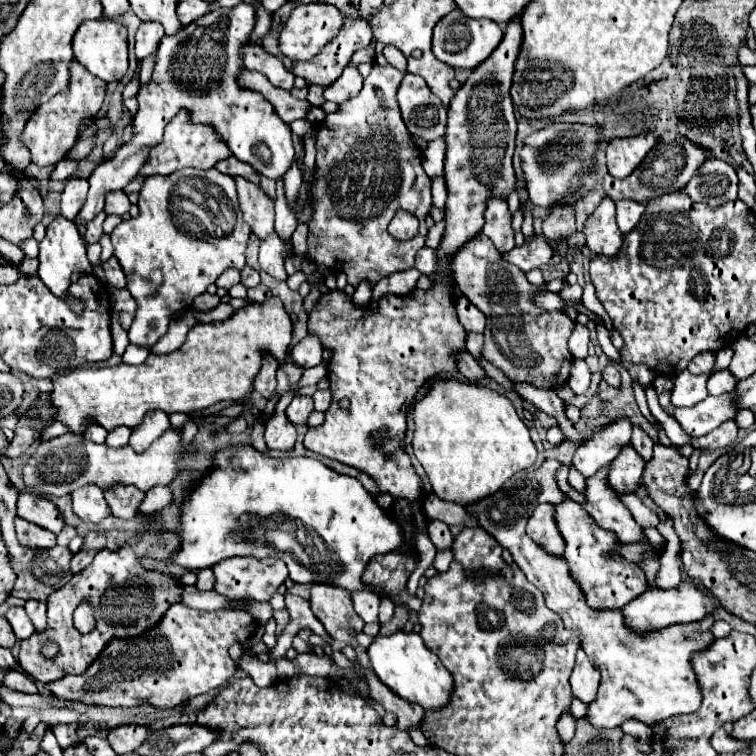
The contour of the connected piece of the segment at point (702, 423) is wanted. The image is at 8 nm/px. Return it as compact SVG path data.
M731 390L721 396L707 396L691 408L677 408L673 416L687 430L687 434L705 436L725 420L735 418L735 414L735 390Z

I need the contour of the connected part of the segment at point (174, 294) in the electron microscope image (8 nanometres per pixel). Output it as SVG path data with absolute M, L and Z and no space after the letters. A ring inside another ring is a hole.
M187 168L187 170L181 170L179 174L171 176L173 180L169 176L159 176L159 174L147 178L145 184L143 184L143 188L141 188L141 192L139 192L139 216L135 216L131 220L123 220L111 232L111 242L113 242L113 248L115 248L115 256L117 256L123 272L125 272L125 278L127 278L127 290L131 292L131 296L137 302L135 318L133 318L133 324L129 328L129 340L131 340L131 344L137 344L137 346L143 346L143 348L151 348L167 332L169 320L175 314L183 312L183 308L189 308L191 302L193 302L193 298L197 298L199 294L203 294L207 290L207 286L213 284L223 270L227 270L227 268L239 268L241 270L245 266L245 248L247 248L247 240L249 240L251 228L247 228L247 222L243 220L233 180L227 174L221 174L219 170L211 168L209 170L209 182L205 182L205 176L203 176L203 182L199 180L199 186L201 186L199 188L199 186L195 186L191 182L193 174L199 174L199 172L195 168ZM211 182L217 182L217 186L211 188L209 186ZM189 186L191 188L195 186L199 194L205 190L207 192L207 202L217 202L217 214L213 214L215 222L211 226L207 226L203 222L203 218L191 214L185 220L185 228L179 228L177 220L175 220L175 214L169 212L171 202L181 202L183 198L187 198L189 202L195 202L195 200L191 200Z

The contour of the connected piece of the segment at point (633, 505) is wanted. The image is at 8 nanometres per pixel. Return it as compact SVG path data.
M617 494L619 496L619 500L631 510L631 514L633 514L633 518L643 526L643 528L649 528L649 526L657 526L659 524L659 518L657 518L657 514L655 512L651 512L635 494Z

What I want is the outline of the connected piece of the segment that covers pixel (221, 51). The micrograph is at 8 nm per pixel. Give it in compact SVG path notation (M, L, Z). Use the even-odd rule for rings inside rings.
M243 2L235 8L217 8L195 22L183 26L177 34L163 36L157 52L151 80L137 92L137 112L133 114L133 136L129 142L115 150L115 156L101 162L89 176L89 198L79 212L75 224L87 224L93 220L105 202L105 194L111 190L123 190L147 162L149 152L163 140L165 126L175 114L185 110L193 124L211 126L213 132L229 146L233 156L251 164L259 174L267 178L283 178L289 170L295 150L291 142L289 126L279 118L273 104L257 90L245 90L239 86L237 76L245 70L243 48L255 26L255 10Z

